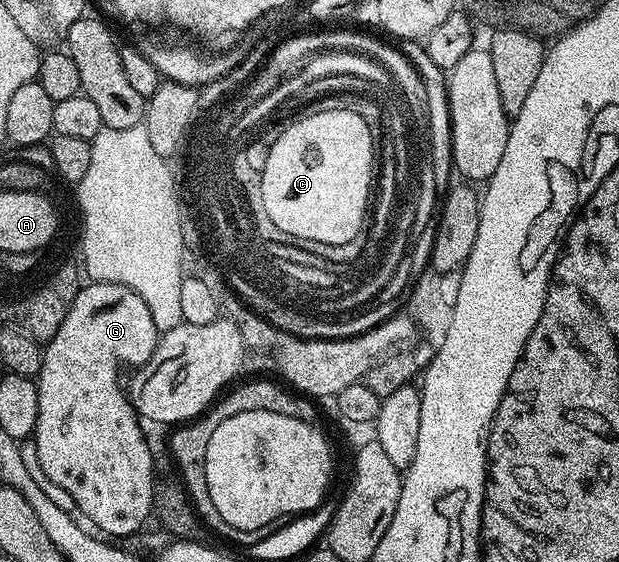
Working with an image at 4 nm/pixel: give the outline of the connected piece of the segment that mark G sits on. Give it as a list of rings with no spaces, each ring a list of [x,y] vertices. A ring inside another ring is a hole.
[[[89,281],[78,290],[57,334],[42,350],[43,358],[35,379],[40,413],[34,435],[38,464],[43,477],[51,485],[64,489],[72,497],[73,507],[80,509],[97,526],[97,531],[105,530],[100,531],[105,535],[134,533],[153,513],[153,456],[139,428],[132,403],[122,393],[122,386],[116,383],[115,374],[120,362],[131,368],[143,366],[146,360],[150,360],[157,341],[154,316],[150,308],[146,308],[142,296],[122,284]]]

